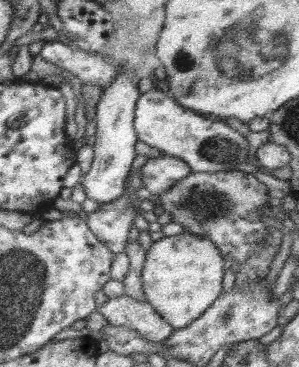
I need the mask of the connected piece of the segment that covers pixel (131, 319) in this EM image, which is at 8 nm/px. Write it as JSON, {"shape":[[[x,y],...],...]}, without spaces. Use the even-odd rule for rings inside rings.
{"shape":[[[123,295],[118,298],[108,299],[103,305],[99,305],[96,309],[101,313],[107,321],[115,326],[127,326],[135,331],[139,332],[141,336],[147,338],[152,343],[157,343],[158,348],[164,348],[164,341],[173,332],[173,327],[169,325],[153,307],[147,303],[147,301],[137,301],[137,299],[131,299],[127,295]]]}

